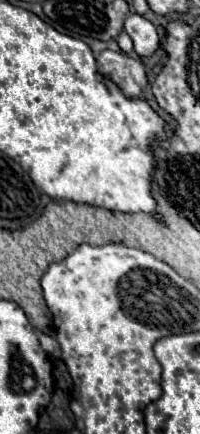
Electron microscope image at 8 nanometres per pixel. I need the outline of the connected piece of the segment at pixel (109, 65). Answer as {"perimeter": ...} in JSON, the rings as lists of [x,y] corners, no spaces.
{"perimeter":[[[103,50],[97,56],[97,64],[103,74],[111,76],[111,80],[123,90],[125,96],[129,98],[141,96],[145,68],[139,60],[133,60],[131,56],[125,56],[123,52]]]}

